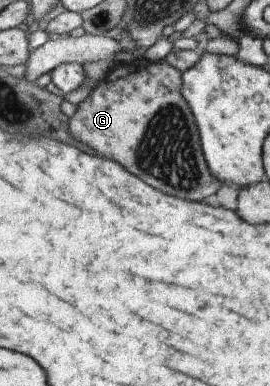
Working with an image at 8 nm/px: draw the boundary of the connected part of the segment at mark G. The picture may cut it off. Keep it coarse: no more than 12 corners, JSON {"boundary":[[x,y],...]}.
{"boundary":[[116,63],[68,132],[150,187],[216,193],[180,71]]}

